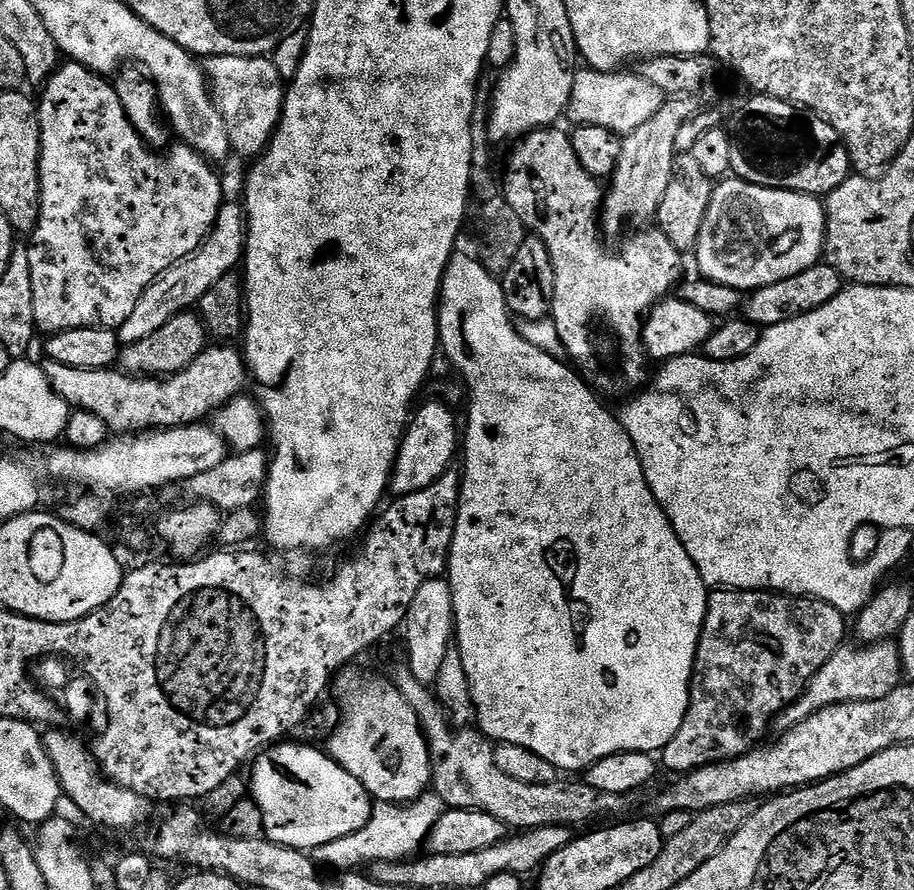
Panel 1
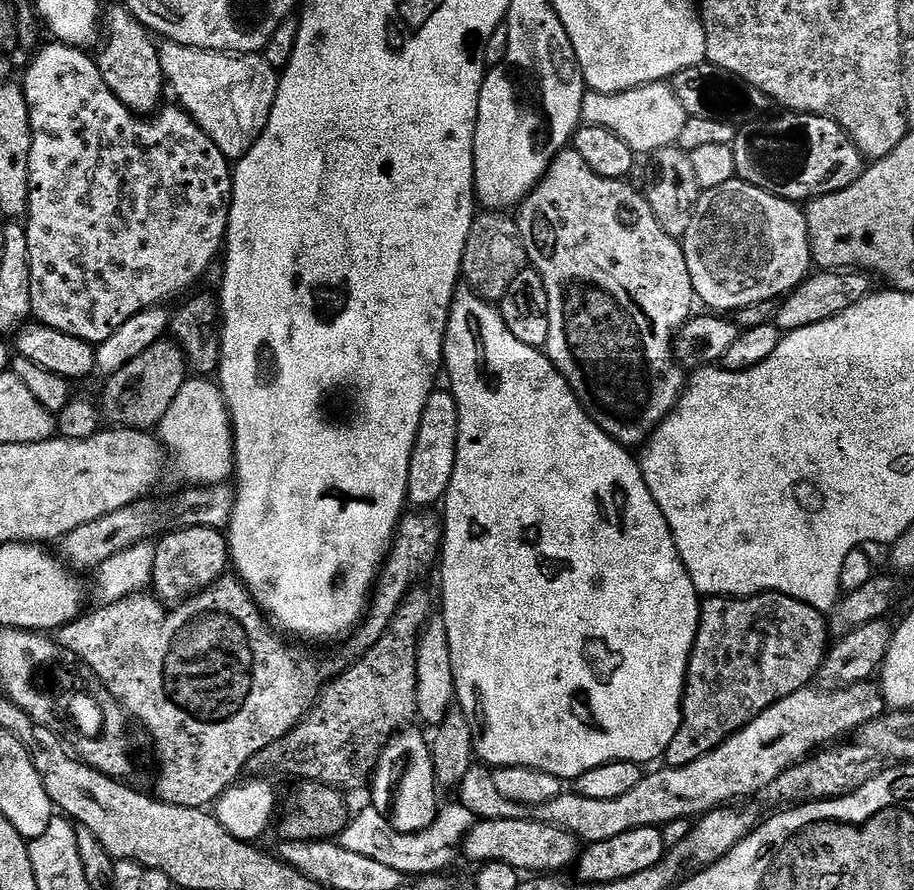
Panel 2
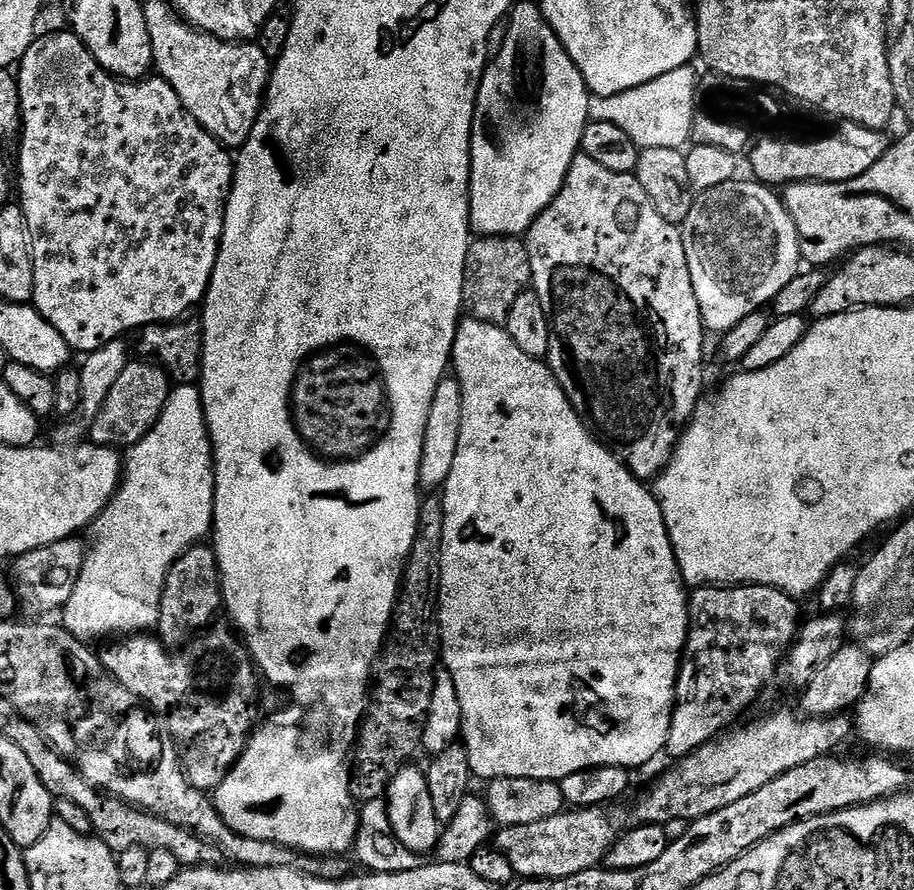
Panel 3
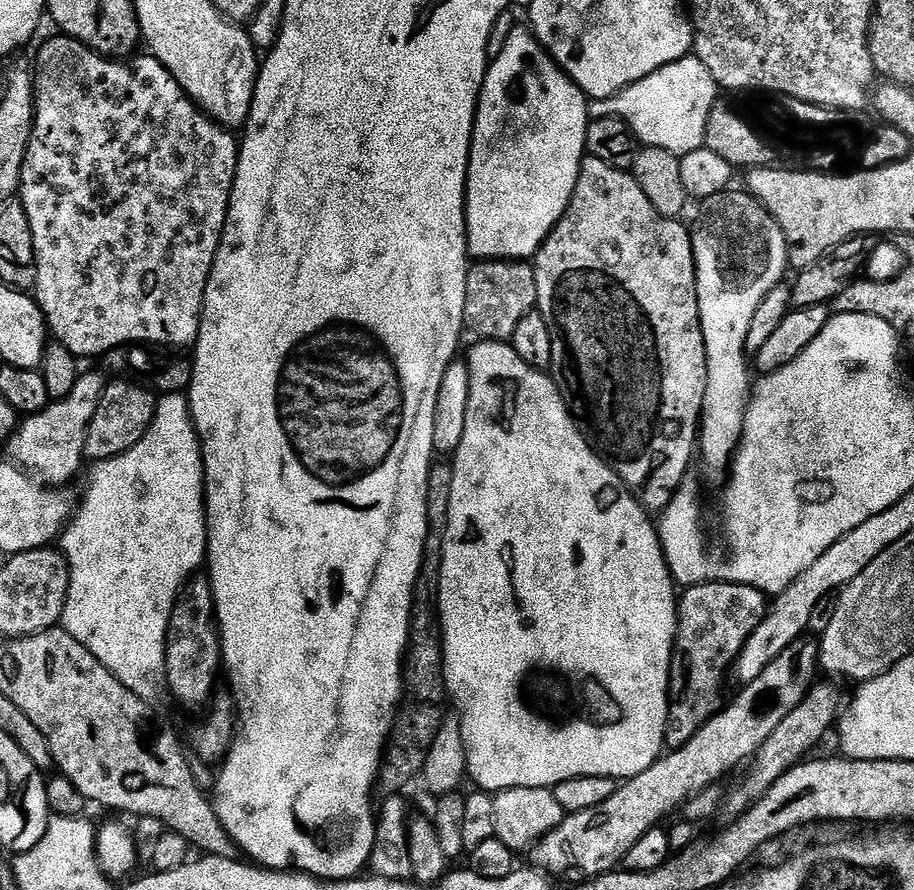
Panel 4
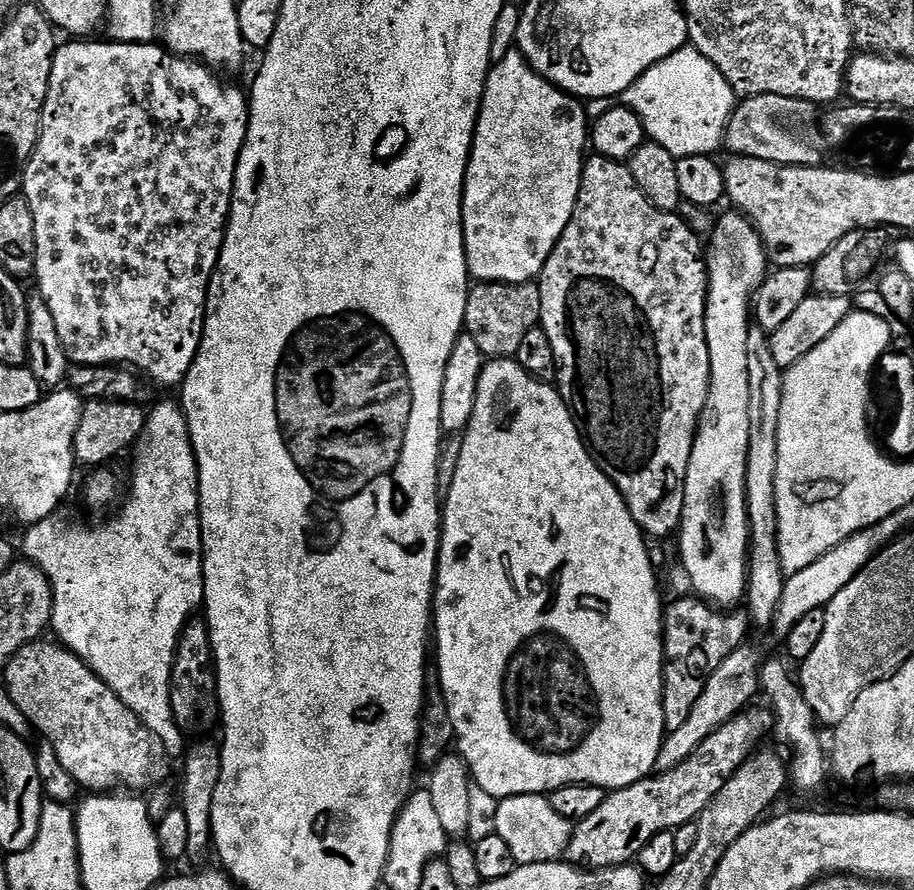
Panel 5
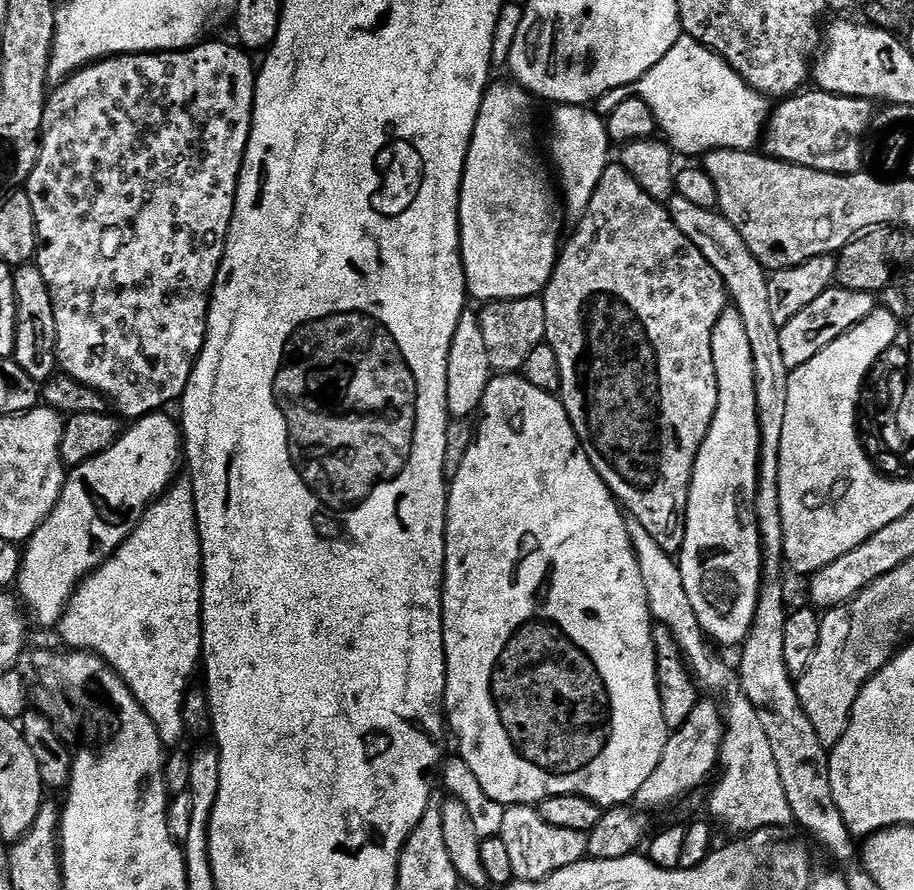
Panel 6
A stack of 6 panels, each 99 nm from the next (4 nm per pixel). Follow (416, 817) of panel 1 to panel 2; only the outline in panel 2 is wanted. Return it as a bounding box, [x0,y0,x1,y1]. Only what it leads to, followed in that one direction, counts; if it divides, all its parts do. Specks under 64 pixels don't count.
[338,802,474,874]

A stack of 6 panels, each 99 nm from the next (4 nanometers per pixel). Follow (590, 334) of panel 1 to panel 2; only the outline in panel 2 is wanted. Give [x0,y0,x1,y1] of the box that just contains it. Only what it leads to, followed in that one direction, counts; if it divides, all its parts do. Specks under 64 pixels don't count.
[518,146,694,450]

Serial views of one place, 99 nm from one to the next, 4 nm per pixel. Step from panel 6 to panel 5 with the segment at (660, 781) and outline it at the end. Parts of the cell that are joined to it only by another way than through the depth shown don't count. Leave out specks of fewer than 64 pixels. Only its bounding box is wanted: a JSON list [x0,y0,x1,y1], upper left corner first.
[656,646,762,773]

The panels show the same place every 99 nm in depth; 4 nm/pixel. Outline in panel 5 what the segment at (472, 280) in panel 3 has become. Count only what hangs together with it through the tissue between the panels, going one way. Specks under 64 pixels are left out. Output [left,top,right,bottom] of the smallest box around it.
[464,282,542,358]

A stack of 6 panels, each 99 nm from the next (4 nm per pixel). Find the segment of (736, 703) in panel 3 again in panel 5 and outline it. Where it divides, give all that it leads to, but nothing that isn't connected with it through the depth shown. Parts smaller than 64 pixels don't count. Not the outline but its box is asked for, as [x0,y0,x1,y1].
[662,598,750,733]

